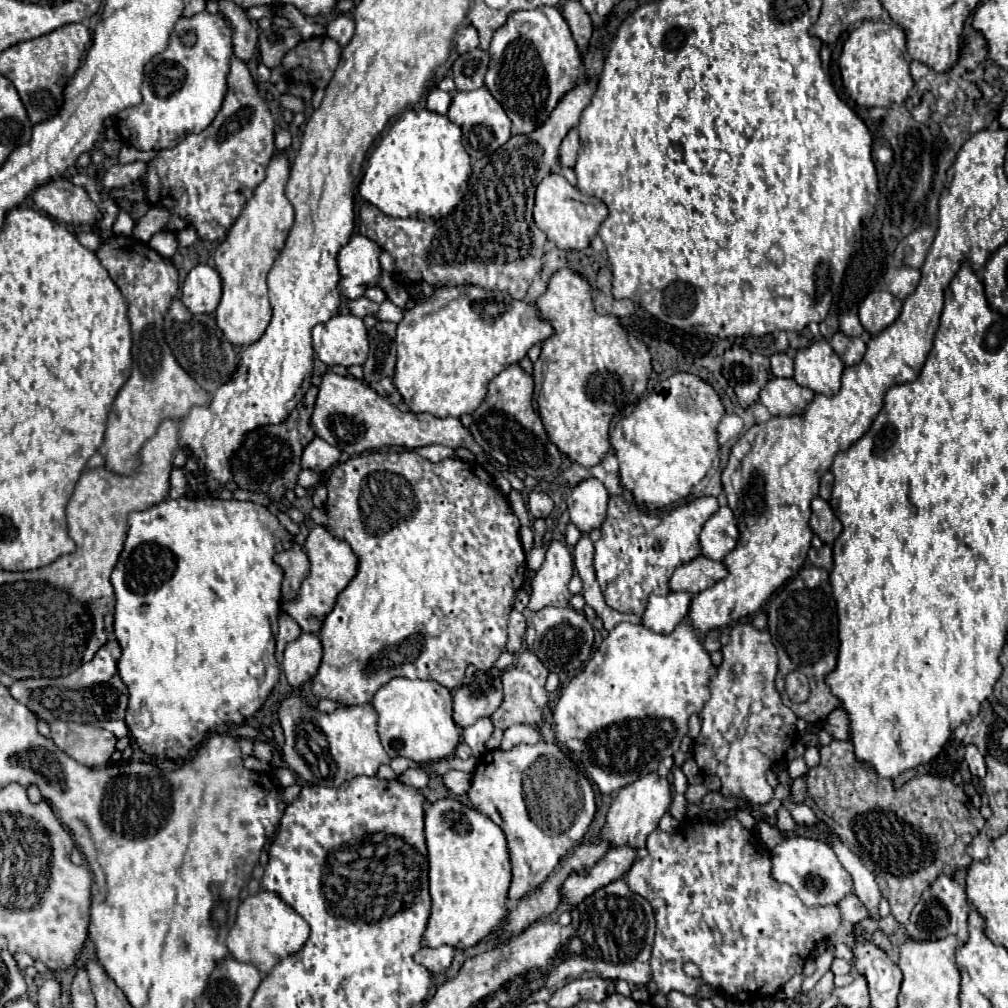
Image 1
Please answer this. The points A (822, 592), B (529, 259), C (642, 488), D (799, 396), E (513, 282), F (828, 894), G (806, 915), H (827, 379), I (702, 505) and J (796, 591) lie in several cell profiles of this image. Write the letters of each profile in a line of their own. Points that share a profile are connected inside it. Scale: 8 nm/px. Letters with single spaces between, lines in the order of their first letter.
A J
B E
C
D
F
G
H
I

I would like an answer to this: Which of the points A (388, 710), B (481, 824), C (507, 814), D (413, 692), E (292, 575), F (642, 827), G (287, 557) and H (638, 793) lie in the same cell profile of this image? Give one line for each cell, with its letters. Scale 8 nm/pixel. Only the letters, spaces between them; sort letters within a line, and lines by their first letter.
A D
B
C
E G
F H

